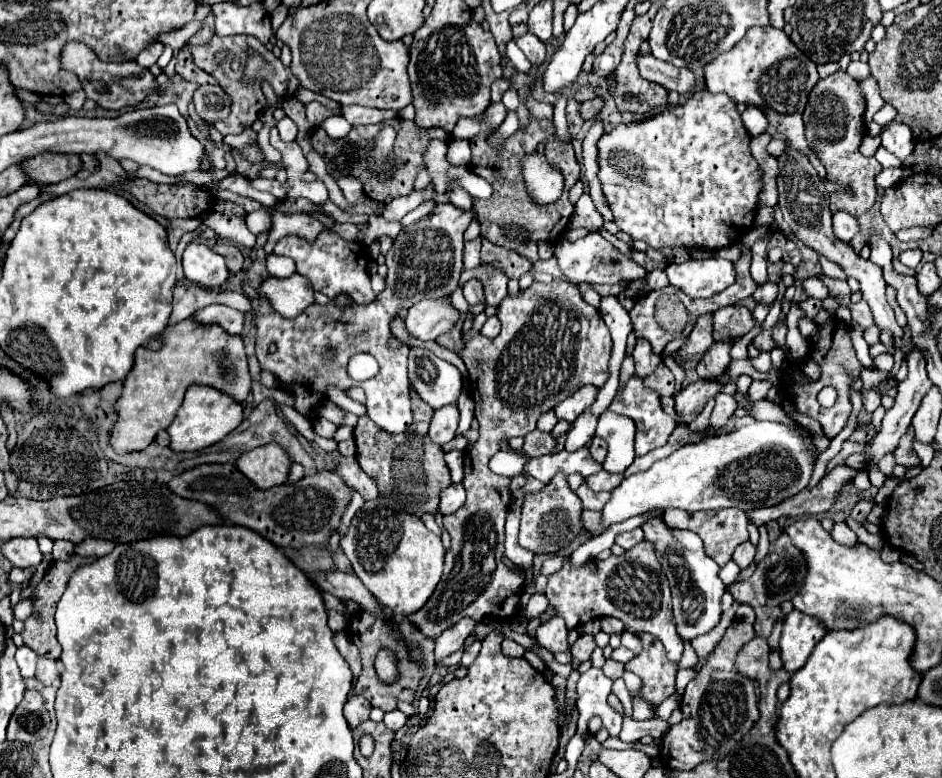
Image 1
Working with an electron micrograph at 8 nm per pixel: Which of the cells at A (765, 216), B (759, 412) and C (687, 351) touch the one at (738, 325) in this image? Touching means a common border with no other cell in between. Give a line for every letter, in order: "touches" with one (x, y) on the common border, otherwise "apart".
A: apart
B: apart
C: touches (713, 326)

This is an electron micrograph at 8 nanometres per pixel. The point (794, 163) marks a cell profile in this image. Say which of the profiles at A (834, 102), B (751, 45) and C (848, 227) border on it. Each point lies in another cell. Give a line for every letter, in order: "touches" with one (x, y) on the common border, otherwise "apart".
A: touches (828, 205)
B: touches (809, 160)
C: touches (835, 235)

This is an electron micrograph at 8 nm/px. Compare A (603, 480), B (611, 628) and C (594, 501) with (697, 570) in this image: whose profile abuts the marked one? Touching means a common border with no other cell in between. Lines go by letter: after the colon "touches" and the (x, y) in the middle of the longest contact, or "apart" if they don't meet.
A: apart
B: apart
C: apart

